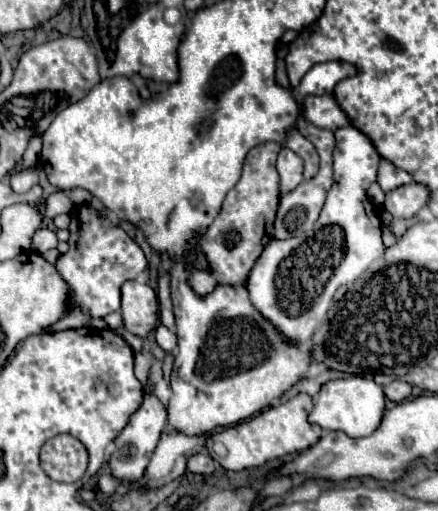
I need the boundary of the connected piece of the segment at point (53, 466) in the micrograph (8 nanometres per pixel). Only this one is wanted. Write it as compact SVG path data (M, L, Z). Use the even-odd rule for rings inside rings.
M61 434L44 443L40 449L40 465L50 479L74 483L88 467L88 453L78 439Z

